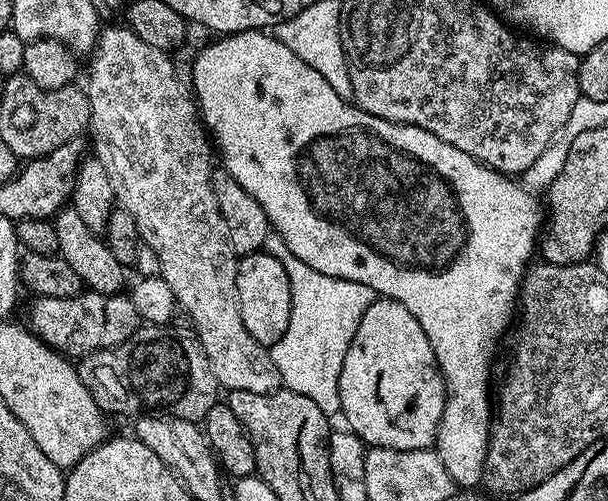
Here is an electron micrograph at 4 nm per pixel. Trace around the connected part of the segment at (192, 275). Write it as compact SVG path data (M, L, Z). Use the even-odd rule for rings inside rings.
M128 26L109 27L100 32L97 45L91 52L89 63L89 108L91 109L91 135L97 146L96 154L104 160L107 173L114 186L119 207L131 213L138 227L140 242L155 249L159 257L161 275L171 285L180 310L189 314L201 348L211 361L218 384L226 392L246 391L266 395L282 386L279 369L265 347L243 325L237 304L237 260L239 258L229 242L229 230L213 192L214 164L209 164L211 139L199 114L199 108L190 88L181 84L170 52L147 45Z

